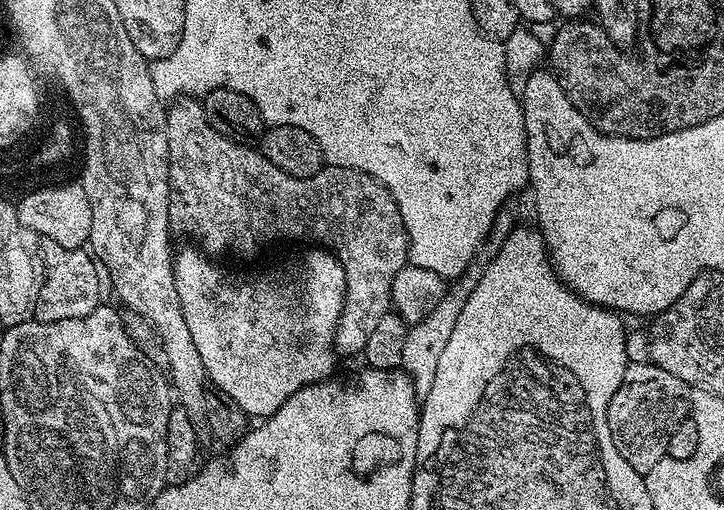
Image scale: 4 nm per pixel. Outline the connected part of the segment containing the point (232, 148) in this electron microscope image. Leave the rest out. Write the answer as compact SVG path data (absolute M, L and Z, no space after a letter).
M180 98L175 101L167 109L168 114L168 222L173 229L176 228L180 232L185 232L189 236L193 245L199 246L203 251L207 252L213 258L220 258L223 252L233 252L236 256L252 256L255 252L263 250L267 244L272 244L275 240L312 240L317 245L323 246L331 250L338 259L340 265L344 267L344 272L348 276L348 295L344 302L344 309L340 315L340 321L336 327L336 351L341 357L356 356L359 357L363 353L366 342L370 338L374 326L378 326L378 318L382 318L390 311L392 302L392 283L394 276L398 274L398 270L402 270L404 265L409 263L408 258L408 235L404 233L404 223L400 217L398 206L394 202L394 198L390 194L390 190L386 186L382 186L382 182L378 182L368 172L359 172L353 168L334 168L325 166L320 169L318 174L314 174L310 178L294 178L290 174L286 174L282 170L278 170L278 166L274 166L274 162L270 162L270 158L266 158L259 150L259 147L253 146L248 142L241 142L223 132L214 130L214 126L210 126L210 122L206 122L204 117L204 106L199 99L196 98Z

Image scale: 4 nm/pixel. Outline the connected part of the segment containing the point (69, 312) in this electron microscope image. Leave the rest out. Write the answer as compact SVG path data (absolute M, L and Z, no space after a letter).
M41 239L40 253L44 259L44 285L36 303L34 319L43 324L62 322L66 318L82 318L101 307L102 272L97 261L84 248L67 248L58 246L53 240Z

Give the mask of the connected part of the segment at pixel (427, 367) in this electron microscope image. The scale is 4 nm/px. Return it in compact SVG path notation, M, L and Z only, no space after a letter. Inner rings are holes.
M512 206L500 208L492 223L490 234L484 241L484 245L478 250L472 265L461 276L451 281L450 287L440 297L438 306L434 306L434 310L430 310L430 314L426 314L426 318L422 322L409 327L406 334L406 346L402 346L402 368L412 379L417 397L423 398L426 394L430 394L430 386L434 386L434 373L438 371L438 361L441 358L442 349L446 346L446 341L450 339L450 334L454 331L454 325L458 323L458 314L462 314L462 306L466 306L466 298L470 298L474 286L478 286L488 263L495 258L498 250L506 242L508 235L517 226L518 220L516 220L516 212L512 209Z

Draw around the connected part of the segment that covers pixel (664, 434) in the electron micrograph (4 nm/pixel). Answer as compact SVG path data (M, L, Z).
M629 363L622 386L618 386L608 407L608 425L614 446L618 446L618 454L622 454L636 472L646 474L658 466L660 459L669 455L668 443L676 427L686 420L690 412L690 388L656 364L643 363Z

